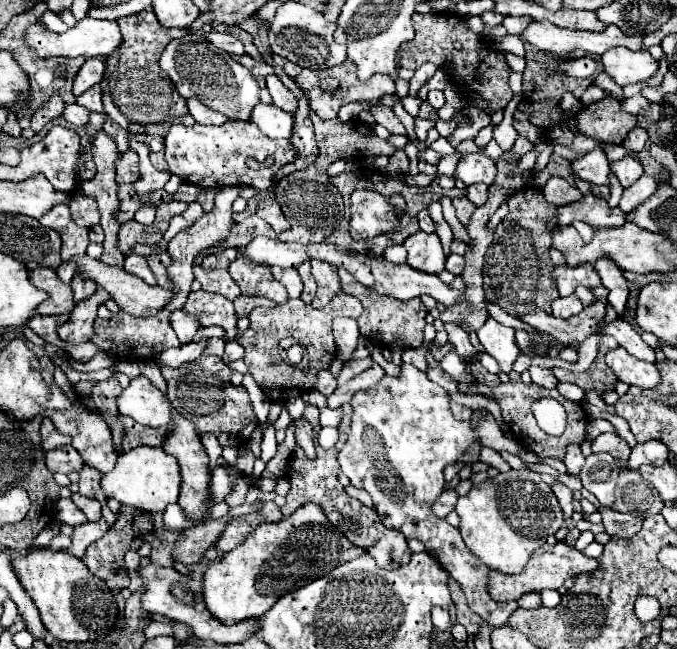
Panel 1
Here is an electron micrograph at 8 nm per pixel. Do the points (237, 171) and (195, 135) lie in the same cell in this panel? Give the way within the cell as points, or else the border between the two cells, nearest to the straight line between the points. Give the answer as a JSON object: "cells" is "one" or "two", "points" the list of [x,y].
{"cells":"one","points":[[219,152]]}

